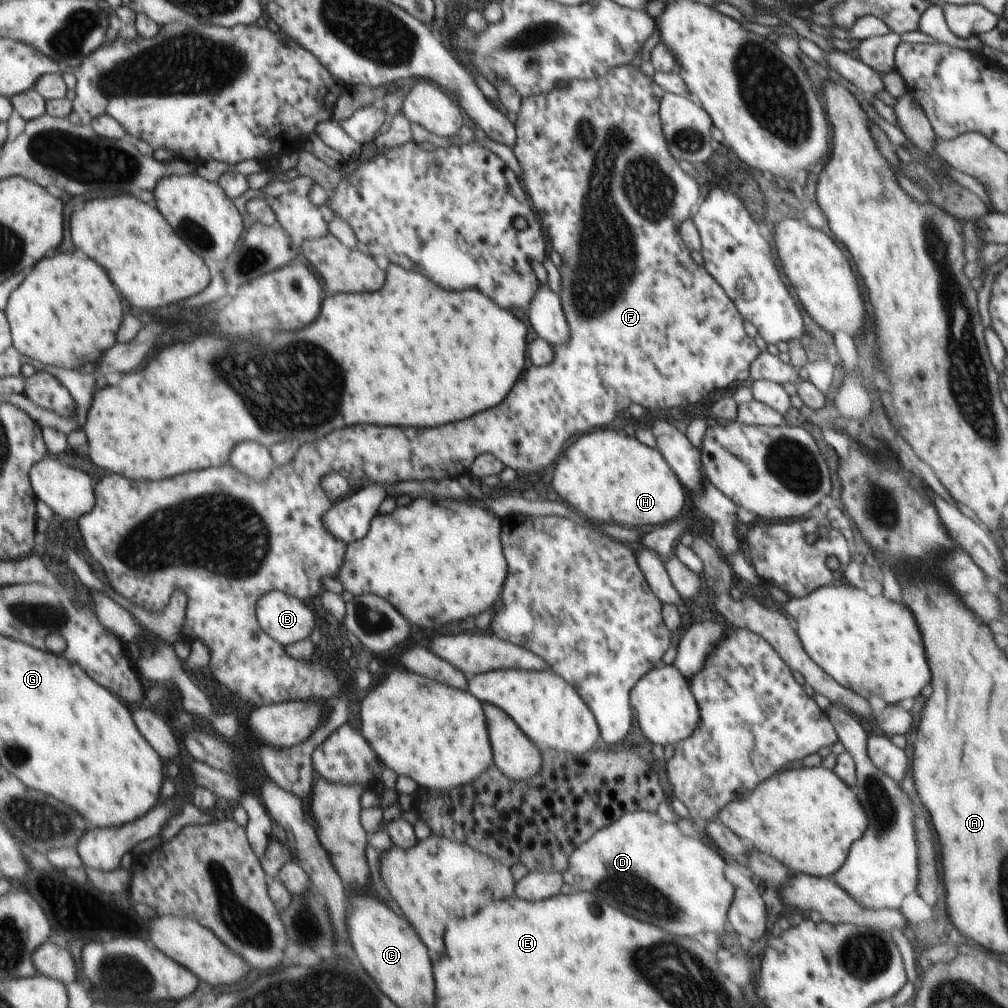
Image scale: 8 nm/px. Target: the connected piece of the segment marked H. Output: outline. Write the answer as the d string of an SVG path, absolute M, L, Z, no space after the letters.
M596 430L578 438L554 463L552 486L562 500L592 520L647 530L677 520L686 494L683 486L655 449L614 430Z

